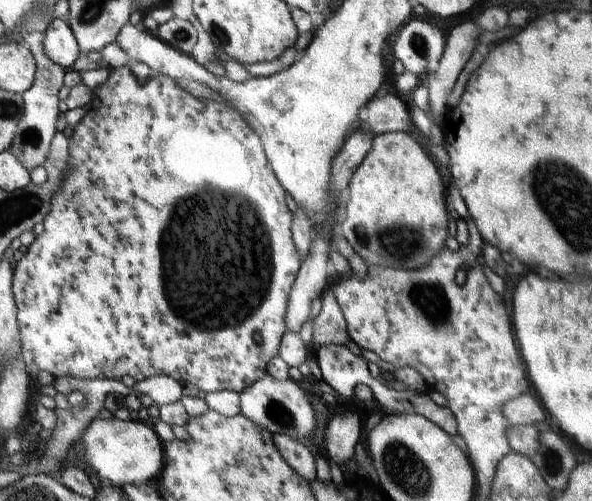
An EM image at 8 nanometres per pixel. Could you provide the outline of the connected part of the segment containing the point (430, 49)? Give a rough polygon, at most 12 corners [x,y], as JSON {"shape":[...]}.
{"shape":[[411,19],[389,47],[407,72],[427,74],[440,61],[446,36]]}

